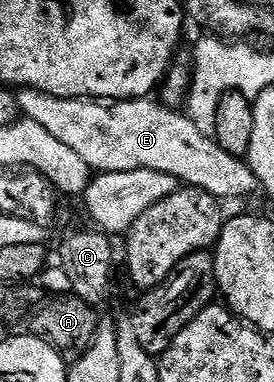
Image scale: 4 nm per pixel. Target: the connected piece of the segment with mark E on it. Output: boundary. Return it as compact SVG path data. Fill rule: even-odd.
M22 88L17 108L28 120L55 135L97 173L122 173L136 169L163 171L179 183L202 189L225 201L237 201L258 192L257 176L248 160L223 151L212 137L205 137L184 112L174 111L157 99L130 99L106 103L101 99L52 97L37 89Z

